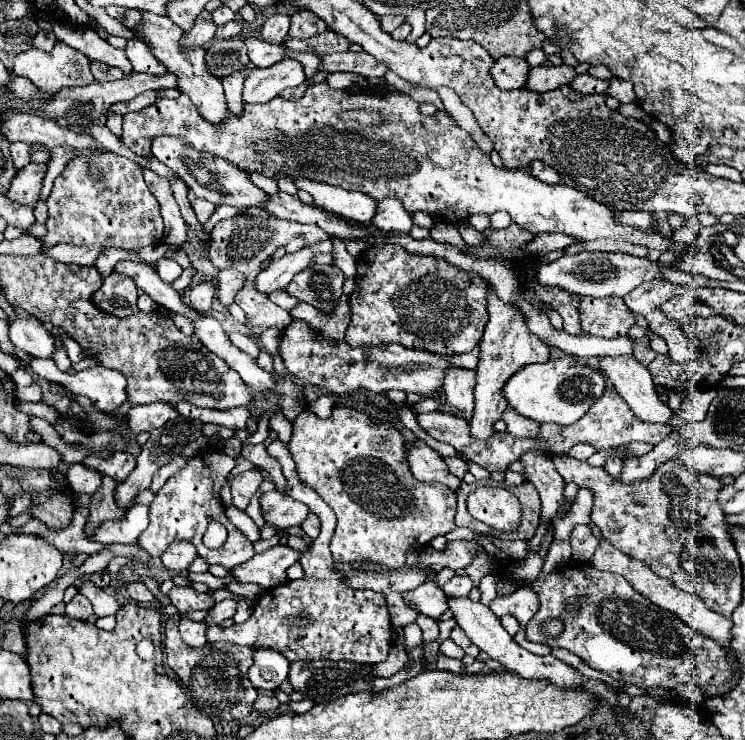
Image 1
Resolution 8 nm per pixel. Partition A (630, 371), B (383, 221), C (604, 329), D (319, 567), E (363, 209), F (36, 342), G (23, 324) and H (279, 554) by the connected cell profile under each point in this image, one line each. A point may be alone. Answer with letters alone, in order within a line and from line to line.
A
B
C
D
E
F G
H

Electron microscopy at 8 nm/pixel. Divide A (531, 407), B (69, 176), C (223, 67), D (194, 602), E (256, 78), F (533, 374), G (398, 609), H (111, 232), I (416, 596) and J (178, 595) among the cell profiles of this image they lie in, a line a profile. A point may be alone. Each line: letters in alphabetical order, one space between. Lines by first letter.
A F
B H
C
D J
E
G
I

